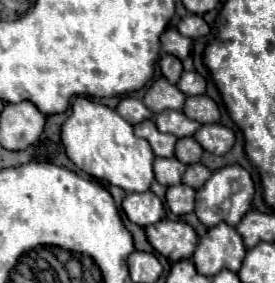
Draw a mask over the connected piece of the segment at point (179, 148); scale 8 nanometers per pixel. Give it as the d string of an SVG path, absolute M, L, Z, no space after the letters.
M180 138L176 144L176 158L182 160L182 164L196 164L202 158L202 146L194 138Z

